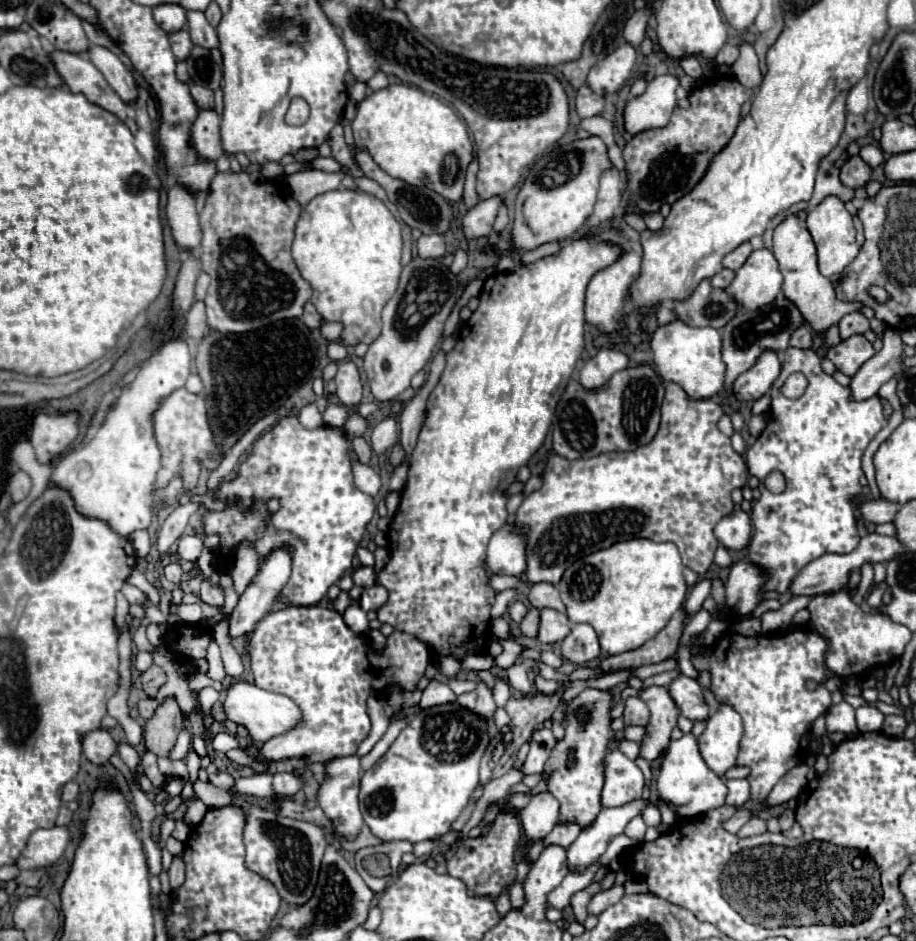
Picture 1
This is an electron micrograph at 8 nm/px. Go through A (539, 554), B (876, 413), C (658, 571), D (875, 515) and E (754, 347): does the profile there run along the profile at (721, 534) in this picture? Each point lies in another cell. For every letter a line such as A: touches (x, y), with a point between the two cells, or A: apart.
A: touches (715, 526)
B: touches (752, 529)
C: apart
D: apart
E: apart

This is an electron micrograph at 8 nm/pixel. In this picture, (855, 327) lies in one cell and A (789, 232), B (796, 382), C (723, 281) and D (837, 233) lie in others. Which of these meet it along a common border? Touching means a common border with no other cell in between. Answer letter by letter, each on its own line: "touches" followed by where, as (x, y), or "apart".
A: touches (847, 313)
B: apart
C: apart
D: apart

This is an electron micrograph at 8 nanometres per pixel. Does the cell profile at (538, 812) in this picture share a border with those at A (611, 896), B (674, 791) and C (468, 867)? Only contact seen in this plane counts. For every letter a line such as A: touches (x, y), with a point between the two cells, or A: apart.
A: apart
B: apart
C: touches (521, 827)

